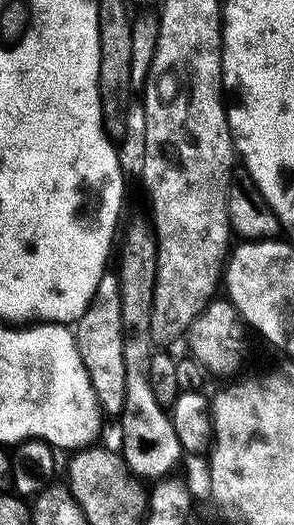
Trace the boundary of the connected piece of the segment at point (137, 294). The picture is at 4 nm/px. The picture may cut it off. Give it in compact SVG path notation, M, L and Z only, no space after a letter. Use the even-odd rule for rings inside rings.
M131 222L122 231L123 247L118 247L119 325L123 335L123 363L125 364L125 396L123 397L123 447L121 453L127 466L140 480L160 480L166 477L179 460L181 447L177 432L168 413L156 401L150 387L149 366L153 353L151 317L155 299L157 276L157 248L155 231L143 222Z

